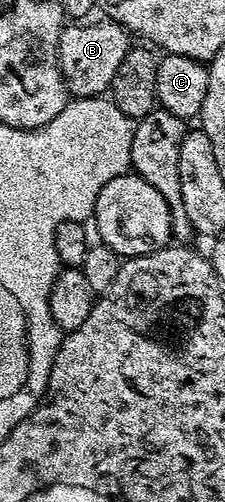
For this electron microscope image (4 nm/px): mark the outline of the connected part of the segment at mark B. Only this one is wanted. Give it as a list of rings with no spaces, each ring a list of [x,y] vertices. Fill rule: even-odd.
[[[109,19],[93,21],[67,24],[60,35],[60,71],[66,80],[67,90],[74,97],[97,97],[105,94],[114,82],[120,63],[124,63],[124,55],[128,55],[132,48],[132,34],[120,23]],[[90,23],[91,25],[86,25]]]

